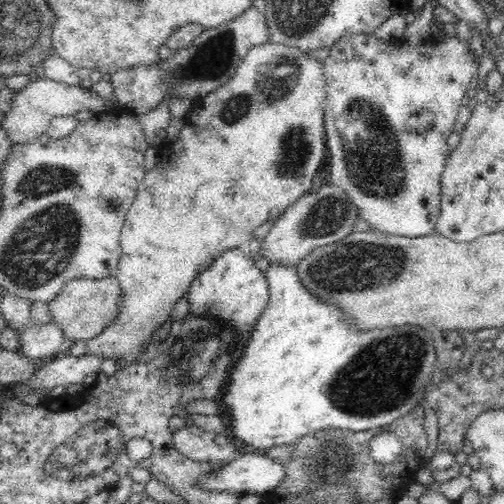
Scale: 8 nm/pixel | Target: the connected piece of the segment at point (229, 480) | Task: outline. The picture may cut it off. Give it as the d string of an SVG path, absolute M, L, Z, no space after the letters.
M248 451L240 456L238 460L224 465L217 471L214 470L207 473L204 478L200 480L200 485L202 485L202 489L206 489L206 491L216 493L230 492L232 495L253 493L254 495L261 495L264 498L266 494L270 494L270 492L284 480L284 473L285 470L284 467L282 467L282 463L270 459L264 453Z

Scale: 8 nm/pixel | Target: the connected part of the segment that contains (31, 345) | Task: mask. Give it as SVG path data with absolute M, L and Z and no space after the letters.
M52 321L44 325L32 325L28 330L25 330L19 336L20 346L19 353L31 358L33 361L48 361L53 359L58 354L60 345L65 341L63 332Z

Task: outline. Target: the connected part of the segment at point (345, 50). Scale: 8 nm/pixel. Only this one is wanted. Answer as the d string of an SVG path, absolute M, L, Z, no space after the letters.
M356 33L354 35L342 37L333 47L329 48L329 56L323 62L323 78L325 79L326 100L324 102L324 130L328 138L328 148L330 148L331 181L334 186L346 193L352 204L358 209L360 219L366 221L373 230L378 230L384 234L405 236L416 238L426 236L434 232L435 224L441 212L441 178L444 172L445 162L451 150L448 149L448 136L454 130L456 118L462 108L462 98L471 92L470 84L472 78L478 75L479 63L473 52L469 49L469 44L462 41L457 36L445 35L442 38L428 38L425 44L411 46L408 43L395 44L388 43L386 39L380 39L374 34Z

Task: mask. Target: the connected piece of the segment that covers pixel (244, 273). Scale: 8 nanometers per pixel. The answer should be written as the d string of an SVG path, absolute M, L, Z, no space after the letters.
M245 247L228 249L217 257L208 268L190 284L186 294L190 311L194 316L215 316L230 331L242 335L257 323L269 303L269 282L267 277L254 265L252 256Z

